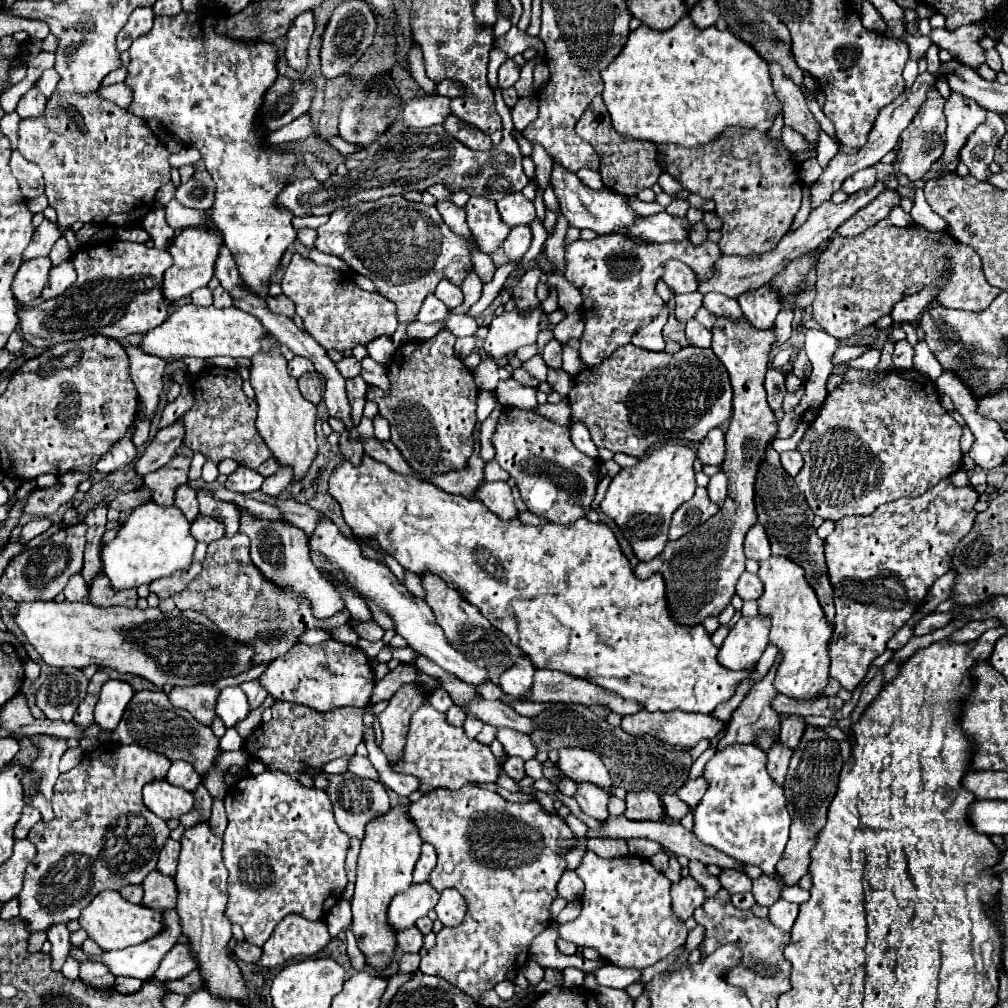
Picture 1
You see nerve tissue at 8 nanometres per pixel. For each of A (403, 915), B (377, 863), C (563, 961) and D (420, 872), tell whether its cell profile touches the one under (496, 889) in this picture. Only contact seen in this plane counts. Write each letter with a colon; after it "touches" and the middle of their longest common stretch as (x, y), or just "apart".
A: touches (432, 886)
B: touches (414, 824)
C: touches (537, 936)
D: touches (436, 857)

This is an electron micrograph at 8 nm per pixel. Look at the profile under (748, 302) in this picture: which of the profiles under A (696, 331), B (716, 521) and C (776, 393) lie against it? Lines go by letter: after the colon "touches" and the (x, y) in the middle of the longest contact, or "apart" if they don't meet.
A: apart
B: touches (754, 325)
C: apart

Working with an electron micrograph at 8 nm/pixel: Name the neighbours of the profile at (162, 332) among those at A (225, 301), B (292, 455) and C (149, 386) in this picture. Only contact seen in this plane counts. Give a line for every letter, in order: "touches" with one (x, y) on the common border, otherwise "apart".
A: touches (221, 308)
B: touches (270, 351)
C: touches (151, 354)

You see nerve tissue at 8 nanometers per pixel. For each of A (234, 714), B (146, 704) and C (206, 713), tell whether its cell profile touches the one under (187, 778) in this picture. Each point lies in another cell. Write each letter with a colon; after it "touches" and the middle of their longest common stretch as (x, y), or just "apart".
A: apart
B: touches (190, 764)
C: apart

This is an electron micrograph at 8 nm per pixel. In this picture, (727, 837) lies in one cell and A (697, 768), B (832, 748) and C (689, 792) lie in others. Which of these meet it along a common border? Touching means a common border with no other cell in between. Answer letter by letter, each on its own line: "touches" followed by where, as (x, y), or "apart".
A: touches (707, 762)
B: touches (789, 828)
C: touches (704, 793)

